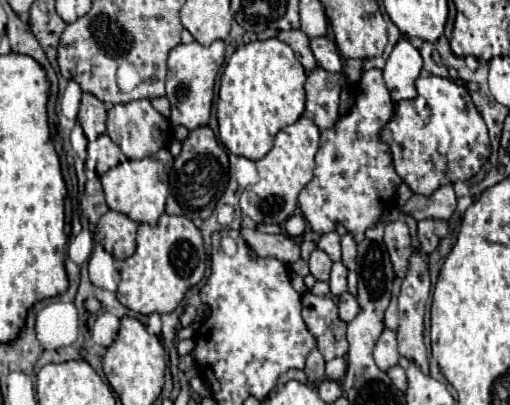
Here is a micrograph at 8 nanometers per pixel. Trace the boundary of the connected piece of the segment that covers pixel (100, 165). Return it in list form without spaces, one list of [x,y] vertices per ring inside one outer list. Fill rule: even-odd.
[[[102,134],[98,138],[98,160],[96,160],[98,176],[102,176],[106,170],[114,168],[118,162],[120,162],[120,148],[106,134]]]

